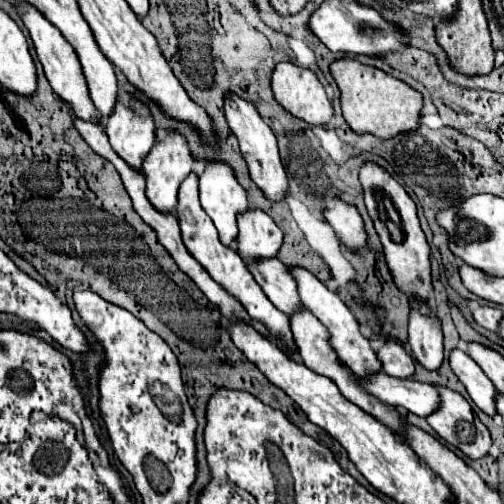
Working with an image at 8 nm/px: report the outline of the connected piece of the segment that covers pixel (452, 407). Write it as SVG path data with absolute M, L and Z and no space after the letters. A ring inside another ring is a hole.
M434 385L438 389L438 395L440 395L440 405L434 413L430 413L426 417L428 425L450 445L458 447L464 455L468 455L470 459L478 459L478 457L484 457L492 445L492 439L490 439L490 431L488 427L478 419L476 421L476 413L472 411L470 403L456 391L444 387L444 385Z

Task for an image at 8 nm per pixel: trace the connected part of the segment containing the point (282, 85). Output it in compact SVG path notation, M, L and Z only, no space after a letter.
M282 61L276 65L274 73L272 73L272 91L276 101L288 109L294 117L304 119L310 125L326 125L330 121L330 117L334 115L334 109L326 97L324 85L320 83L320 79L316 77L316 73L308 67L300 67L294 65L290 61Z

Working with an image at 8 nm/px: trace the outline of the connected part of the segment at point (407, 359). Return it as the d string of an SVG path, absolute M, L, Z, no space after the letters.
M386 341L378 351L378 361L382 363L382 371L390 377L406 379L414 373L414 359L404 351L398 341Z

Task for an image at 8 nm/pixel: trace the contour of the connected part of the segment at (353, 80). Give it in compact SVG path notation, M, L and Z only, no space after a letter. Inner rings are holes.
M342 57L330 65L332 77L340 87L342 115L356 133L372 133L380 139L390 139L398 133L412 131L420 125L422 93L408 83L384 73L382 69L360 63L358 59Z

